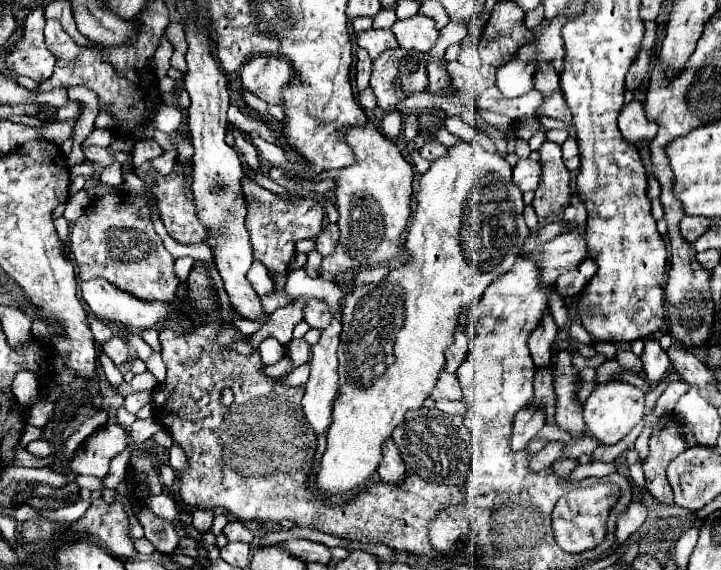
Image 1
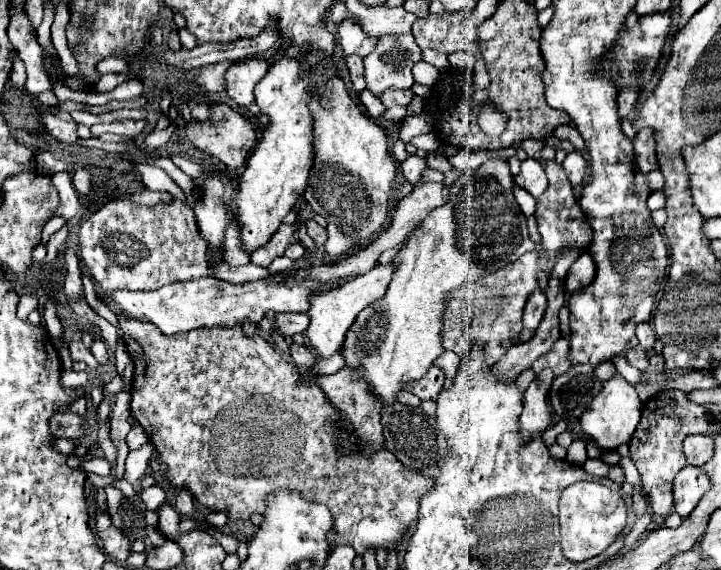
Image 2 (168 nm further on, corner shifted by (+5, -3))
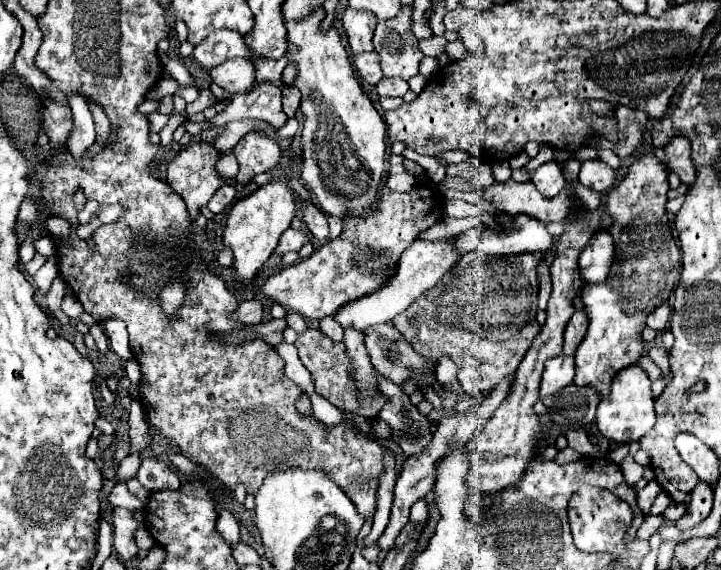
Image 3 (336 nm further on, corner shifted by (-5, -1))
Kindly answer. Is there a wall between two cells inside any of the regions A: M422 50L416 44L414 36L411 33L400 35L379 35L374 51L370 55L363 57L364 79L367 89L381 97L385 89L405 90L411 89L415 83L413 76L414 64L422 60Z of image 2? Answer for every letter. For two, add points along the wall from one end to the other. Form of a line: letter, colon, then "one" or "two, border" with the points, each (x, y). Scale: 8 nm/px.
A: one

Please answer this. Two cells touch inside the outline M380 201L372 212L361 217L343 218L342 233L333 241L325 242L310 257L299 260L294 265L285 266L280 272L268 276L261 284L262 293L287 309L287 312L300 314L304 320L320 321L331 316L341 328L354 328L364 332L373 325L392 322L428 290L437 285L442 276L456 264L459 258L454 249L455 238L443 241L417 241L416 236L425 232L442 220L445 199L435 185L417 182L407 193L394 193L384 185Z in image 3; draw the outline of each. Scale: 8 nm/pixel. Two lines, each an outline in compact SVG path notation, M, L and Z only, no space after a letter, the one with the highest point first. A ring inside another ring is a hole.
M417 182L416 186L407 193L394 193L384 185L380 192L380 201L372 212L361 217L343 218L342 233L333 241L325 242L322 247L312 253L310 257L299 260L294 265L285 266L280 272L268 276L261 284L262 293L287 309L287 312L300 314L304 320L320 321L323 317L331 316L340 307L354 301L365 294L372 293L389 277L394 274L398 260L403 251L416 240L419 233L432 227L442 220L445 199L435 185Z
M443 239L443 241L435 242L414 240L412 245L403 251L394 274L389 277L388 281L385 281L384 285L372 293L349 301L331 317L335 319L336 324L340 324L341 328L354 328L360 332L364 332L373 325L392 322L392 319L406 311L420 295L435 287L442 276L456 264L459 257L454 249L454 240L456 239Z

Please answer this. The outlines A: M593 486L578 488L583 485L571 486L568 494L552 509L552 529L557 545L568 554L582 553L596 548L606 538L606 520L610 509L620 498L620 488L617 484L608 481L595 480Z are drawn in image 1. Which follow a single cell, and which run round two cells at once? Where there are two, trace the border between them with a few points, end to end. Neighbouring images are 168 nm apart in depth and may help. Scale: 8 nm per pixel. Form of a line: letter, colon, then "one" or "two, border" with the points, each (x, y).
A: one

